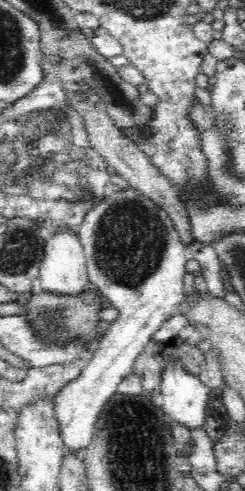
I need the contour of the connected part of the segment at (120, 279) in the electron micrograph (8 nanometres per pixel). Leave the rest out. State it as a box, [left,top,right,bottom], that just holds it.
[53,182,188,453]

